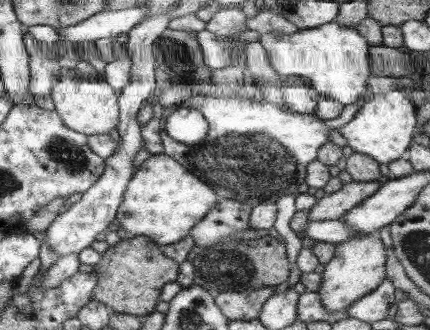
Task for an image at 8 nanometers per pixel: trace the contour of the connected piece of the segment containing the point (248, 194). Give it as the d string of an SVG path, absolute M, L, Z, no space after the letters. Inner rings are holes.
M191 96L185 102L181 102L180 107L200 112L207 121L207 132L197 144L179 144L165 130L166 117L178 109L178 106L169 107L158 120L158 134L161 138L163 154L176 159L187 171L197 174L197 178L201 178L201 182L209 182L209 186L225 188L214 187L217 190L217 195L224 196L224 191L229 190L229 192L236 194L236 201L245 203L251 208L259 203L275 203L280 196L295 191L297 186L304 181L307 166L316 160L321 146L329 142L327 132L331 129L323 125L318 117L313 117L312 114L297 114L289 111L288 108L284 111L283 108L264 100L253 102L248 99L235 99L234 96L221 100L209 98L209 96Z

